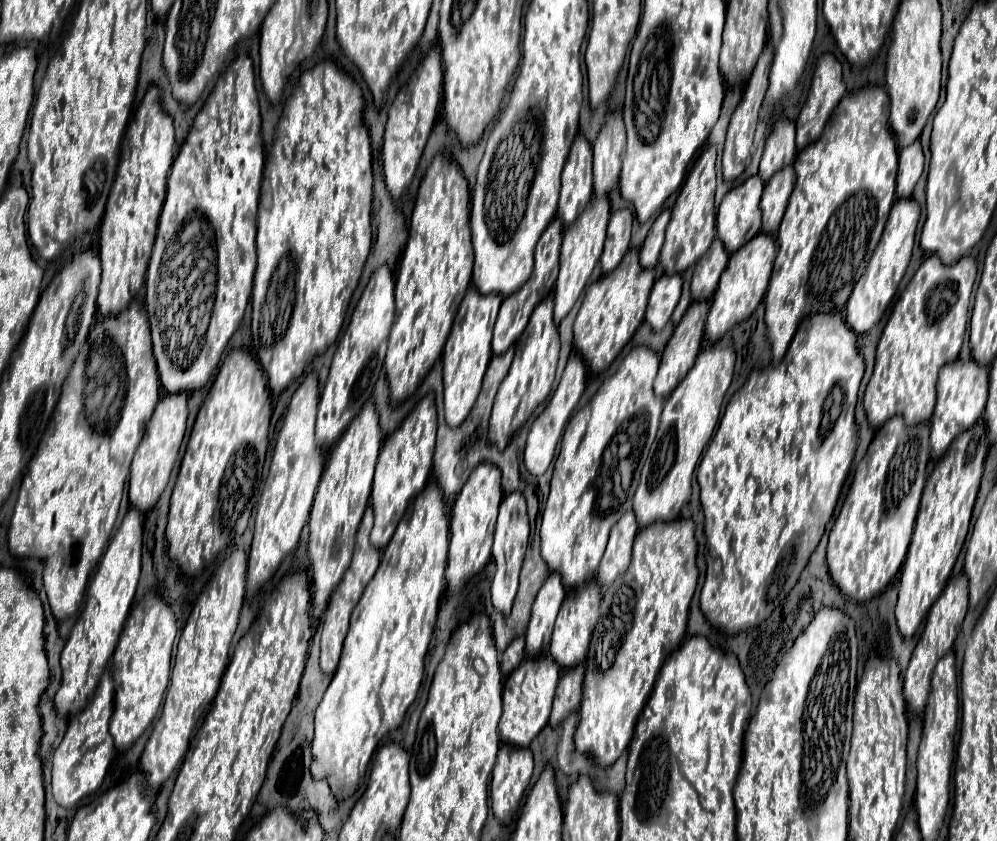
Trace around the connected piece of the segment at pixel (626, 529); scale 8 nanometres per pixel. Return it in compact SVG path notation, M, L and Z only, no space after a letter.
M626 512L612 526L604 558L598 566L598 582L604 590L616 580L616 576L624 574L624 570L628 568L636 530L638 530L638 526L636 526L636 518L632 512Z

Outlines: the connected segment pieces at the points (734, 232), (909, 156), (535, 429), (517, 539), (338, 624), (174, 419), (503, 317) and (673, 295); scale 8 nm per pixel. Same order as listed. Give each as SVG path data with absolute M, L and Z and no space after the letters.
M750 176L744 184L732 188L722 198L716 214L716 230L730 254L760 232L762 190L762 178Z
M912 142L910 146L900 150L898 156L898 178L896 178L896 194L900 198L910 198L912 190L924 170L924 154L920 142Z
M572 354L568 358L568 364L566 364L564 374L560 378L560 384L554 390L548 406L544 408L544 412L530 426L530 432L528 432L528 438L526 438L526 448L524 448L524 466L526 466L526 470L530 474L540 476L540 474L544 474L548 470L548 466L550 466L550 462L554 458L556 444L562 438L562 432L566 428L566 422L568 422L574 406L578 404L582 392L584 392L584 384L586 384L586 366L584 366L584 360L578 354Z
M512 492L504 496L500 504L494 546L492 546L492 558L496 562L496 574L492 580L492 604L504 616L508 616L508 610L512 608L512 600L518 590L518 574L520 574L520 566L528 548L528 536L530 536L530 526L528 526L528 516L526 516L526 500L520 492Z
M368 506L366 512L364 512L364 518L360 522L360 528L358 528L358 534L356 534L356 550L352 554L352 562L346 570L346 574L342 576L340 584L336 586L336 590L332 592L330 596L330 602L328 602L328 608L324 612L324 630L322 630L322 640L320 640L320 668L324 674L334 674L336 666L338 666L338 660L340 660L340 652L342 652L342 642L346 638L346 632L348 632L348 622L350 622L350 614L354 610L354 606L358 604L366 584L372 580L378 564L380 564L380 550L376 550L368 536L370 536L370 530L372 530L372 508Z
M182 390L178 394L166 394L158 406L154 408L154 414L146 426L144 438L140 442L140 446L136 448L132 466L130 466L130 482L128 482L128 496L130 496L130 504L136 506L140 512L148 512L160 498L160 494L164 492L170 472L174 468L184 432L186 432L186 400L188 394Z
M554 218L550 222L550 226L544 230L544 234L540 236L538 244L536 244L536 250L534 250L534 272L532 272L530 280L520 290L516 290L514 294L510 294L510 296L506 296L502 300L502 306L500 306L496 324L494 324L494 338L492 338L492 352L494 354L504 354L504 350L508 350L520 338L520 334L524 332L524 328L528 324L528 318L530 318L534 306L538 302L542 302L552 292L556 276L558 276L558 256L560 256L562 230L564 228L562 228L560 218Z
M662 274L652 288L645 313L645 322L654 330L662 330L670 320L682 293L682 277L680 274Z

